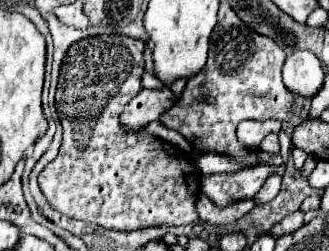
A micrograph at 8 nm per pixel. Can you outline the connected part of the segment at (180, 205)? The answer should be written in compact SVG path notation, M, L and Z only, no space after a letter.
M100 34L74 42L60 66L56 88L56 112L64 128L64 140L54 162L40 174L40 190L56 208L76 220L100 224L104 228L132 232L150 226L184 226L196 224L196 198L200 188L200 170L176 146L152 136L138 138L136 134L122 132L118 116L142 88L140 76L144 72L144 42L130 36Z

